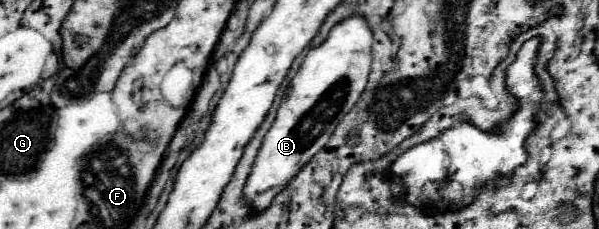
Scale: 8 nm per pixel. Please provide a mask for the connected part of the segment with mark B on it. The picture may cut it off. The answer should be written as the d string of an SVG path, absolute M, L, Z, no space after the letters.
M351 16L337 24L321 46L307 52L279 104L277 118L265 134L249 180L245 182L245 200L251 200L249 206L253 212L265 212L265 208L269 208L277 192L283 192L285 184L289 184L307 160L327 144L339 120L357 104L369 76L371 44L373 34L365 20L361 16Z

